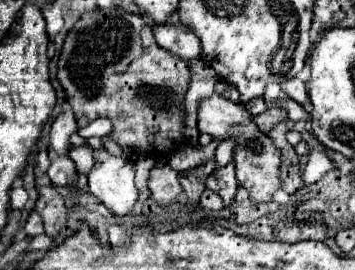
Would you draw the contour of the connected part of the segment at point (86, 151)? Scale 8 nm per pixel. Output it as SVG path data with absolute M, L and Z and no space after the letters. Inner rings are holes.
M72 146L70 150L70 158L74 160L78 172L88 174L94 168L94 150L90 146Z

